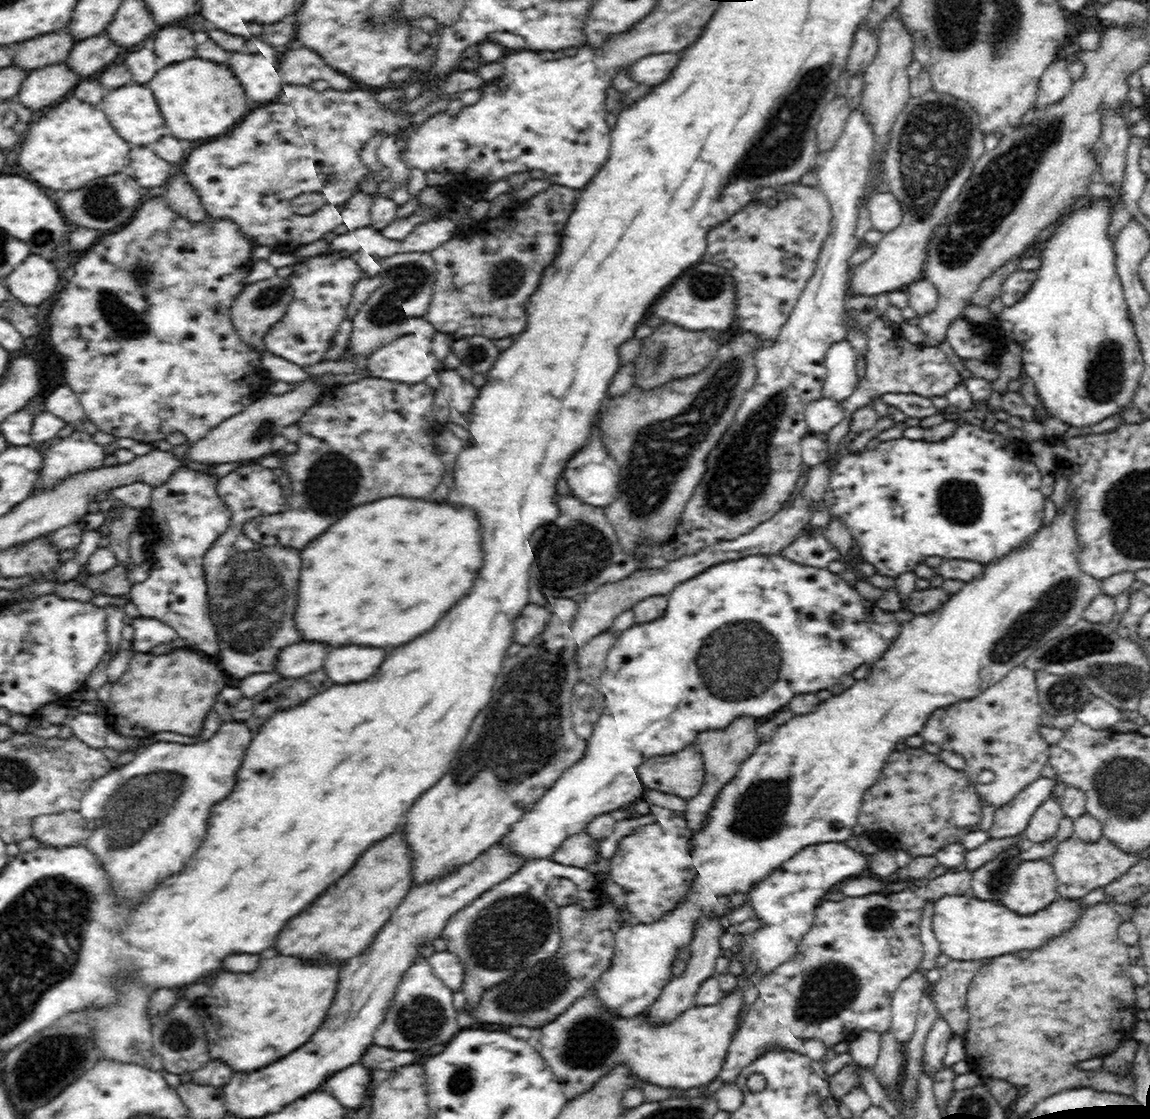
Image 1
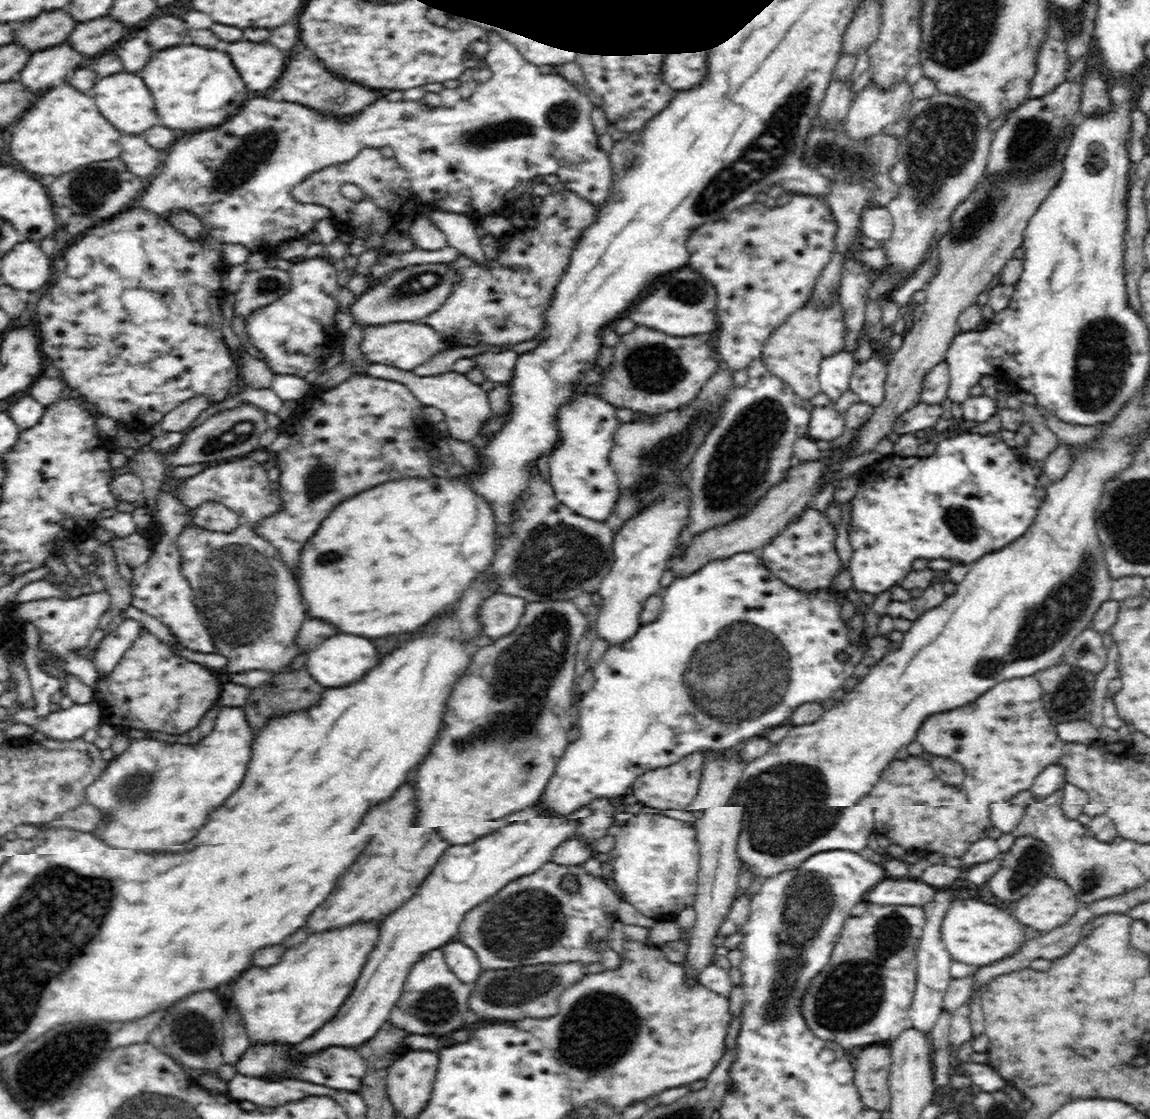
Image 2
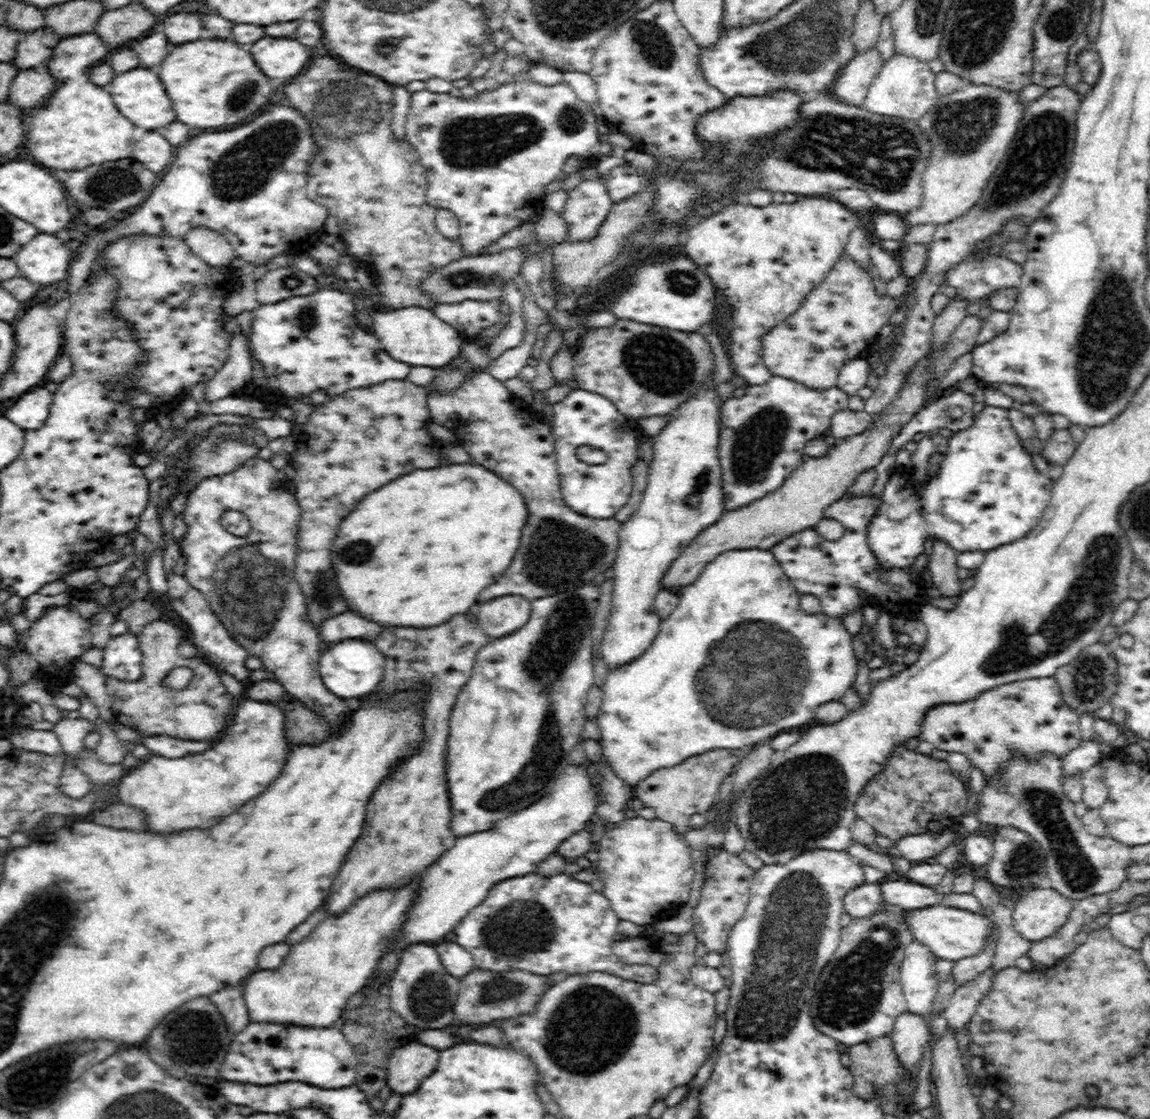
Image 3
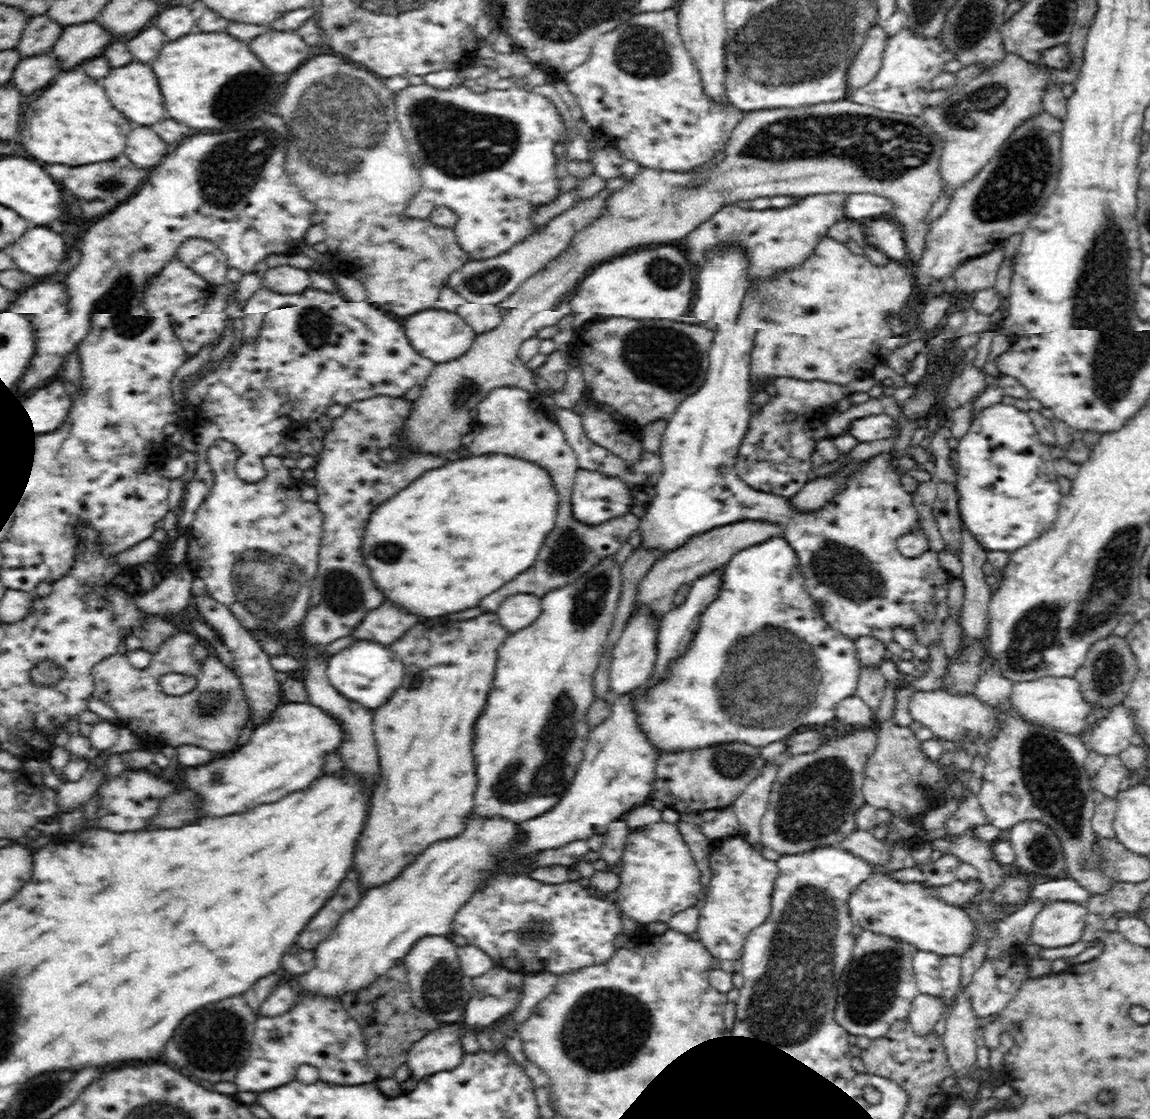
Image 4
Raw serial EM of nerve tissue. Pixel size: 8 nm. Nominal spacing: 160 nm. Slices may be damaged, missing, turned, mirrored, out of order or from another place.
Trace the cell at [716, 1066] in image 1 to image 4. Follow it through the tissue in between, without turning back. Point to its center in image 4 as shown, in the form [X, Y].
[626, 1040]

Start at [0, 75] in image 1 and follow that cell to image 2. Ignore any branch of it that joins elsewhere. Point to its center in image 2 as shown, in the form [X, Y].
[7, 63]

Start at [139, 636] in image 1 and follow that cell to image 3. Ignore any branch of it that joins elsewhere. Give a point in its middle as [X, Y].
[122, 656]

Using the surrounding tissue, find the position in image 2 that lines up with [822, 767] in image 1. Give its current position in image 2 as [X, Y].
[816, 775]

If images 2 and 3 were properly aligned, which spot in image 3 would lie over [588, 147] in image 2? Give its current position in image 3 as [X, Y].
[598, 147]

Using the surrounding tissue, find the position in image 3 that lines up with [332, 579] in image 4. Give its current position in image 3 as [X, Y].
[320, 579]

